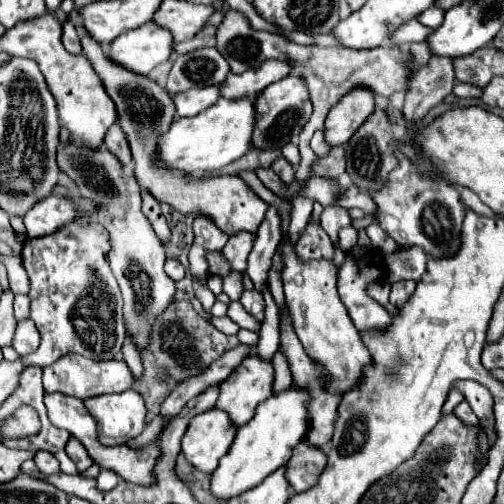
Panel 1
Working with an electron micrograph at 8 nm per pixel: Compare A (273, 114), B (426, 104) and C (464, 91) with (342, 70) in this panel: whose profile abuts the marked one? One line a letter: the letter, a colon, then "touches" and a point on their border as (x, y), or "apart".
A: touches (307, 90)
B: touches (411, 79)
C: apart

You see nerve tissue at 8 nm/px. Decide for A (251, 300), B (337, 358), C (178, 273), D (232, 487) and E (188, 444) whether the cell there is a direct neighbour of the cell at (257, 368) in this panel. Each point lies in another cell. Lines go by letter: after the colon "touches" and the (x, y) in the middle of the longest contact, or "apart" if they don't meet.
A: apart
B: apart
C: apart
D: touches (255, 411)
E: touches (227, 416)

